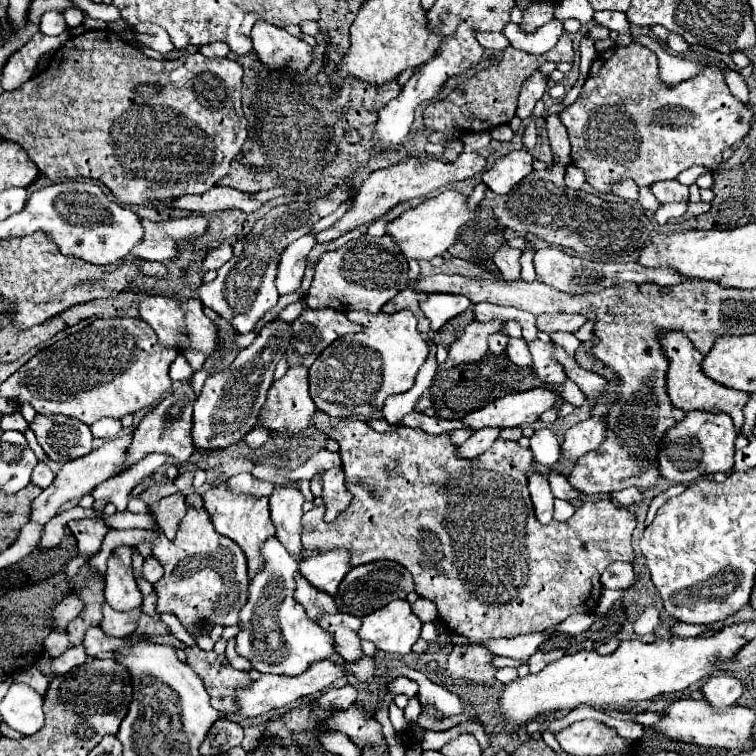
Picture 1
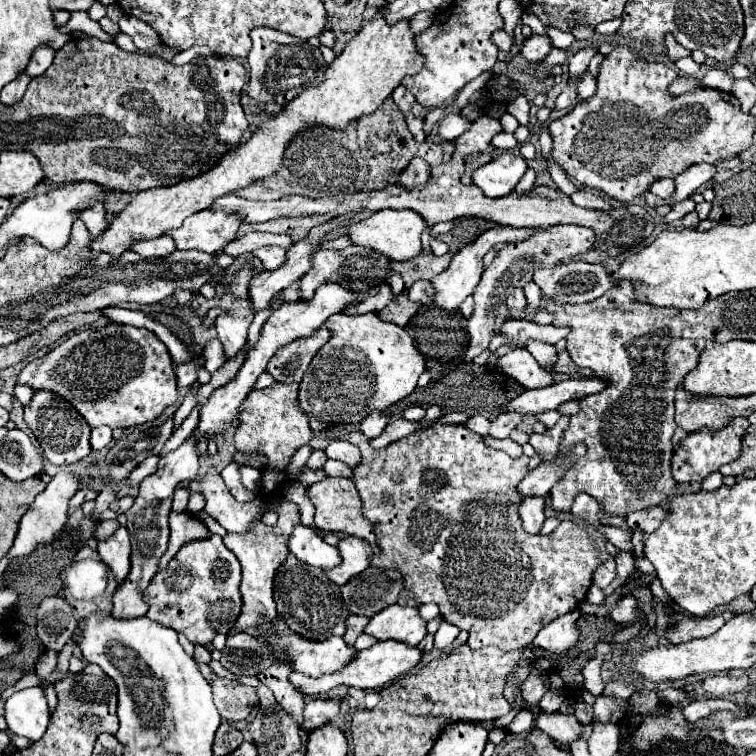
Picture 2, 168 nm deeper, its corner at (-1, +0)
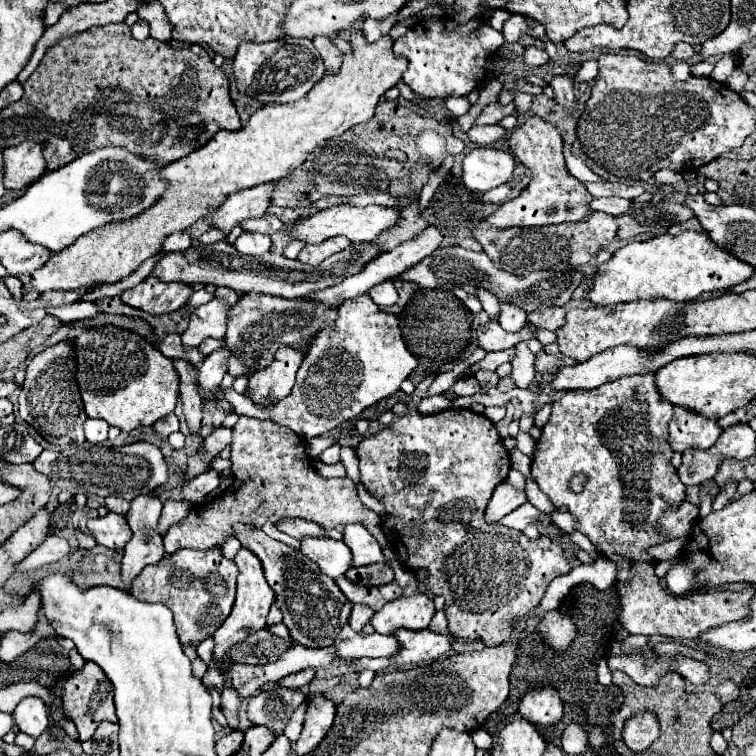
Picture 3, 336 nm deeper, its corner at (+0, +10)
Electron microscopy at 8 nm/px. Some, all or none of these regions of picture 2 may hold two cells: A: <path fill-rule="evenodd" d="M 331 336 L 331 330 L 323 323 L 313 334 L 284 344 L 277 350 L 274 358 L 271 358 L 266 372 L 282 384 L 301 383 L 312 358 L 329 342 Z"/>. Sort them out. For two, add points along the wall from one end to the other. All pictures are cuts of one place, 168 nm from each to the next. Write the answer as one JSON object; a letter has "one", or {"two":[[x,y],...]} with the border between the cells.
{"A":"one"}

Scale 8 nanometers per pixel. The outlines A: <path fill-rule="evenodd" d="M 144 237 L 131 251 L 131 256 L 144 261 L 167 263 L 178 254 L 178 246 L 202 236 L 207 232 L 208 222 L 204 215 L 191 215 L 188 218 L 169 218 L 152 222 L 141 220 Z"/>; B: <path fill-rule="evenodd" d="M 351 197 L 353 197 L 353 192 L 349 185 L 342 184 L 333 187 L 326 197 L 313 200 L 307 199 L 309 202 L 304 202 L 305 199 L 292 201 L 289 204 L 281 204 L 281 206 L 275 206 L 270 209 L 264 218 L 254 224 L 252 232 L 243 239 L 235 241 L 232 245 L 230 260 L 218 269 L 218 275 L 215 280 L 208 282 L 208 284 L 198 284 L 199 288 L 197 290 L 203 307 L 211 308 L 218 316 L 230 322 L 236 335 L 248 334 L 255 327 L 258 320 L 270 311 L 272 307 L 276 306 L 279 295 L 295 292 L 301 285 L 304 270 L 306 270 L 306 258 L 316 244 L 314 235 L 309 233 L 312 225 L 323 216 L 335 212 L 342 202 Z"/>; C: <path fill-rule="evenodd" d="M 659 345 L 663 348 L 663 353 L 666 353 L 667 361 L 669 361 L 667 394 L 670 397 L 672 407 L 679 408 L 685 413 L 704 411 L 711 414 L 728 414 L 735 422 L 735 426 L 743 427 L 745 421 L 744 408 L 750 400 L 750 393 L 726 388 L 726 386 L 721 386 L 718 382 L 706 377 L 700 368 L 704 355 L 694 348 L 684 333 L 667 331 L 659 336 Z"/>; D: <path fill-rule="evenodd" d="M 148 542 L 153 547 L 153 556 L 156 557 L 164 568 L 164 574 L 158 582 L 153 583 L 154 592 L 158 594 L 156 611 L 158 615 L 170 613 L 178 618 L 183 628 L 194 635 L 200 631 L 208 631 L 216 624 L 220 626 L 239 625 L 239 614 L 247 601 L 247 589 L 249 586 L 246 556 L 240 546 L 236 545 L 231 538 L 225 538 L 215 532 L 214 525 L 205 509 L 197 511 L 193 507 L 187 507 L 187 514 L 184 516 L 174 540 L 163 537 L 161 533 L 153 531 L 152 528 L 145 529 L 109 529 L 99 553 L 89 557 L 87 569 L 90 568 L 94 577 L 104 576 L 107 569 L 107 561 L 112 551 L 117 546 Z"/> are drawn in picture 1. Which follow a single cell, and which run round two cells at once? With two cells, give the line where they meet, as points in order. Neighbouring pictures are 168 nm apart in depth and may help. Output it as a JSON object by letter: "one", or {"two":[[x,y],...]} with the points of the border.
{"A":"one","B":{"two":[[308,233],[294,239],[281,252],[277,260],[274,284],[279,294]]},"C":"one","D":"one"}

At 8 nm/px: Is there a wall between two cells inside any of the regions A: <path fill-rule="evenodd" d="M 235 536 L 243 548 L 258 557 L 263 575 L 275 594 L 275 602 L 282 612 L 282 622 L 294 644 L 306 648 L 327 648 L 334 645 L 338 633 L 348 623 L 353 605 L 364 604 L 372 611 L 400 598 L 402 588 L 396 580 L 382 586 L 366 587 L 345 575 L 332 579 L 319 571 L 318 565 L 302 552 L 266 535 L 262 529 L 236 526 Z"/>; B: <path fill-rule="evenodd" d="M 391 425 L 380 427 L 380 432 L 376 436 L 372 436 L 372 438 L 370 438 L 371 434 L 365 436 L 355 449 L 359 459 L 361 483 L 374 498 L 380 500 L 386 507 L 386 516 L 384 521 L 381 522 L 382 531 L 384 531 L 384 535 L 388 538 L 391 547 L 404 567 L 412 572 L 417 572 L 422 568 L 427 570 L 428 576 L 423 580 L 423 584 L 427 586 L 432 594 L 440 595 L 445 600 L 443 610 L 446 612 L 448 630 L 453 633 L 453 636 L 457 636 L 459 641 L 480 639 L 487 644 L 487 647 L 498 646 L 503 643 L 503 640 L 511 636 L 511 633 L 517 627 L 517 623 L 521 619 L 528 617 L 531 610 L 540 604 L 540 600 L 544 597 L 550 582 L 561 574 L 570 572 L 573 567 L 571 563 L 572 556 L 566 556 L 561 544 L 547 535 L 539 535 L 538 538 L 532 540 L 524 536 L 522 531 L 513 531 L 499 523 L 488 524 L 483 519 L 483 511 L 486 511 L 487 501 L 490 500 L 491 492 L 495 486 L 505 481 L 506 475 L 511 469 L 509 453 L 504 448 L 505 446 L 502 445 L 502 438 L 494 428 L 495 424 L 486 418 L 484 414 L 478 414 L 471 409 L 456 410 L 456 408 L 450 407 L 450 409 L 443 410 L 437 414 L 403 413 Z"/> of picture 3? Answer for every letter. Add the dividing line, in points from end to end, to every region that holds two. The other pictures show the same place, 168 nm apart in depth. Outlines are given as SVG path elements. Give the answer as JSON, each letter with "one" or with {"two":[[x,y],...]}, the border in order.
{"A":{"two":[[335,579],[335,584],[353,604]]},"B":"one"}

